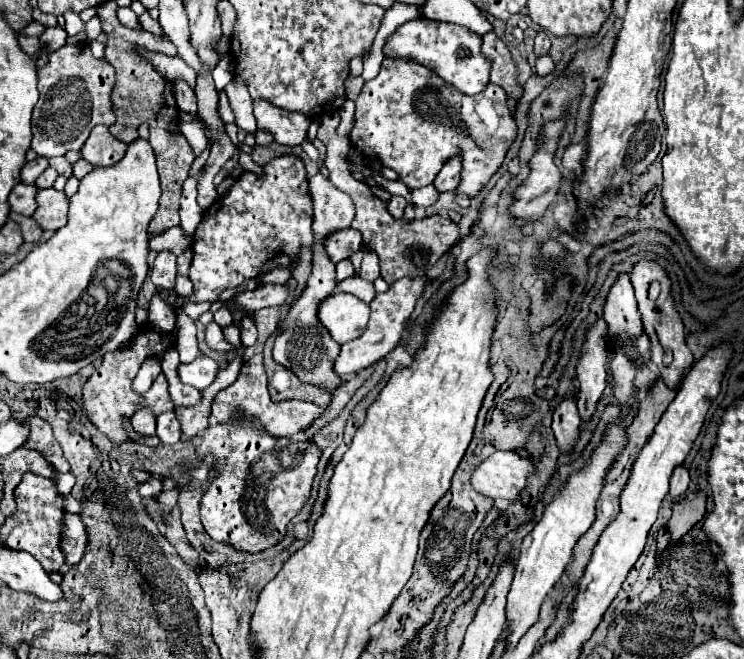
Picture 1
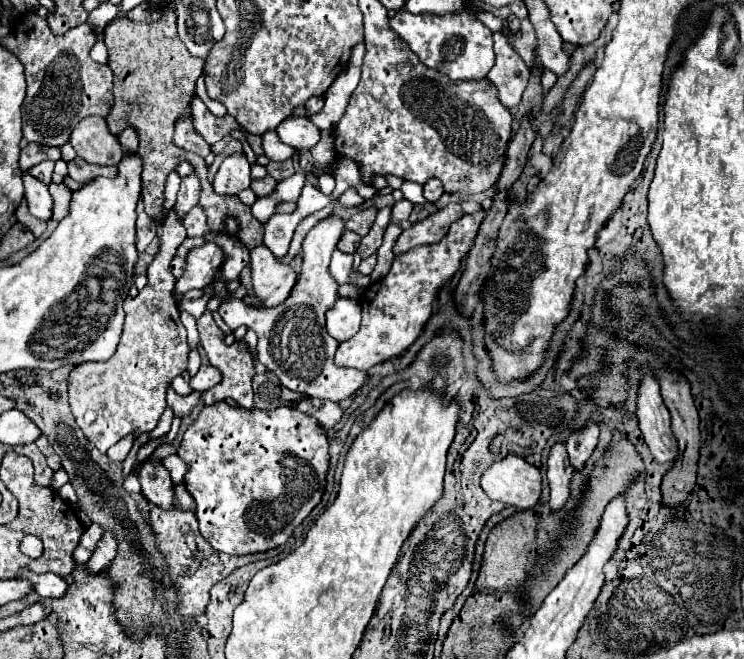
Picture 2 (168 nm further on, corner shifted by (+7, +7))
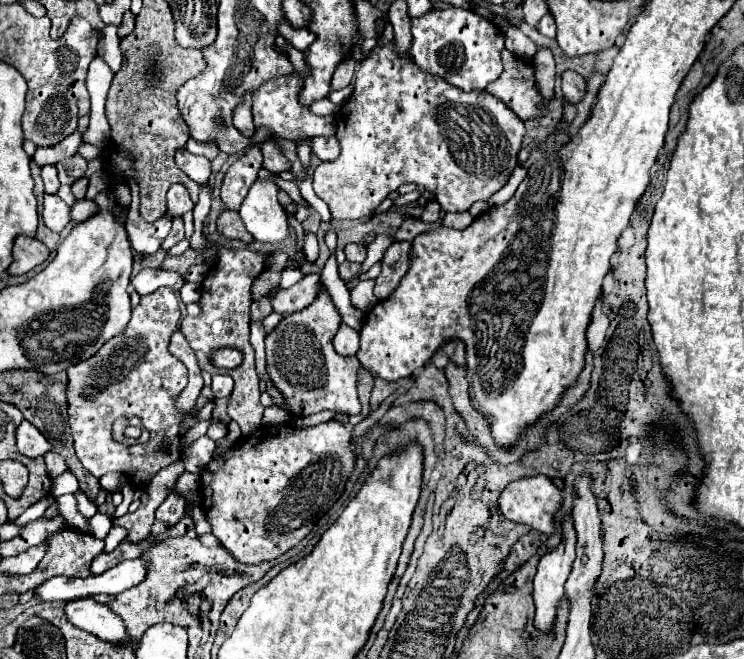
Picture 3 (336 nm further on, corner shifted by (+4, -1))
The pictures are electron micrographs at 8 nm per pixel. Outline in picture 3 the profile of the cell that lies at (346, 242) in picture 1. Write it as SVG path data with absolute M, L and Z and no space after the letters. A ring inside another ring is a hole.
M348 244L348 246L344 248L344 252L346 252L346 258L348 258L350 262L362 264L362 262L366 260L366 246L364 246L364 244Z

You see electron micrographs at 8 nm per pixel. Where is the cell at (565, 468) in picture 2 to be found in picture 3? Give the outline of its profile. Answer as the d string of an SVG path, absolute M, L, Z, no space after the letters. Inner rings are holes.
M566 520L566 524L562 524L562 532L564 532L564 540L558 544L556 550L548 552L546 556L542 556L540 564L538 564L538 574L534 576L534 606L536 606L536 616L534 616L534 628L538 632L544 634L552 634L552 626L556 622L556 614L558 614L558 606L560 600L564 598L564 584L568 580L570 574L570 566L574 562L574 546L576 546L576 532L574 532L574 524L572 520Z

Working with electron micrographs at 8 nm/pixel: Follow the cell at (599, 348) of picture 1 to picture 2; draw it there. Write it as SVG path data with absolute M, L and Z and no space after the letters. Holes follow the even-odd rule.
M587 422L585 426L573 430L567 438L567 452L573 468L581 468L583 462L593 454L593 448L597 446L599 428L595 422Z

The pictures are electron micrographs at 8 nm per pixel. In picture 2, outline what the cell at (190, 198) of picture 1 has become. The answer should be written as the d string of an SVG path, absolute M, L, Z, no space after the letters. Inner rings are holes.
M171 210L165 222L159 228L159 248L153 258L153 262L147 268L147 280L149 284L139 292L135 300L125 300L125 326L121 340L117 344L115 354L107 362L83 362L75 366L75 370L69 376L69 404L71 412L79 424L79 428L85 432L89 442L99 448L101 452L107 452L115 442L125 438L127 434L139 430L147 432L153 430L165 410L165 390L167 382L173 380L175 376L183 374L187 368L187 332L179 320L179 308L177 302L171 296L171 290L175 286L175 276L169 270L169 262L175 256L177 246L187 238L187 230L183 222L179 220L177 212Z

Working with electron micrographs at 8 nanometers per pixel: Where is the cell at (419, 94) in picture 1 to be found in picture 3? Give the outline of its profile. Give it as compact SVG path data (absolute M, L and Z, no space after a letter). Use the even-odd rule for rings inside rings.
M388 44L384 48L374 48L370 52L370 58L366 58L360 66L358 66L358 72L356 72L356 90L352 94L352 98L342 106L340 114L336 116L336 138L340 140L340 156L332 162L322 162L316 170L314 170L314 192L328 204L330 212L332 212L332 218L334 220L356 220L356 218L370 218L374 214L374 210L380 206L380 202L394 190L398 190L398 186L402 184L408 184L408 182L414 182L418 186L424 186L428 192L434 192L436 194L436 200L440 202L442 210L446 212L464 212L468 210L474 202L478 200L488 200L494 192L498 192L510 172L516 168L516 156L522 148L522 140L524 140L524 134L526 134L526 128L524 128L524 122L514 116L510 112L510 108L498 100L496 96L488 94L486 90L480 90L480 92L462 92L458 88L452 88L446 80L442 80L440 76L432 76L428 72L422 72L410 58L402 58L396 56L394 52L394 44Z

